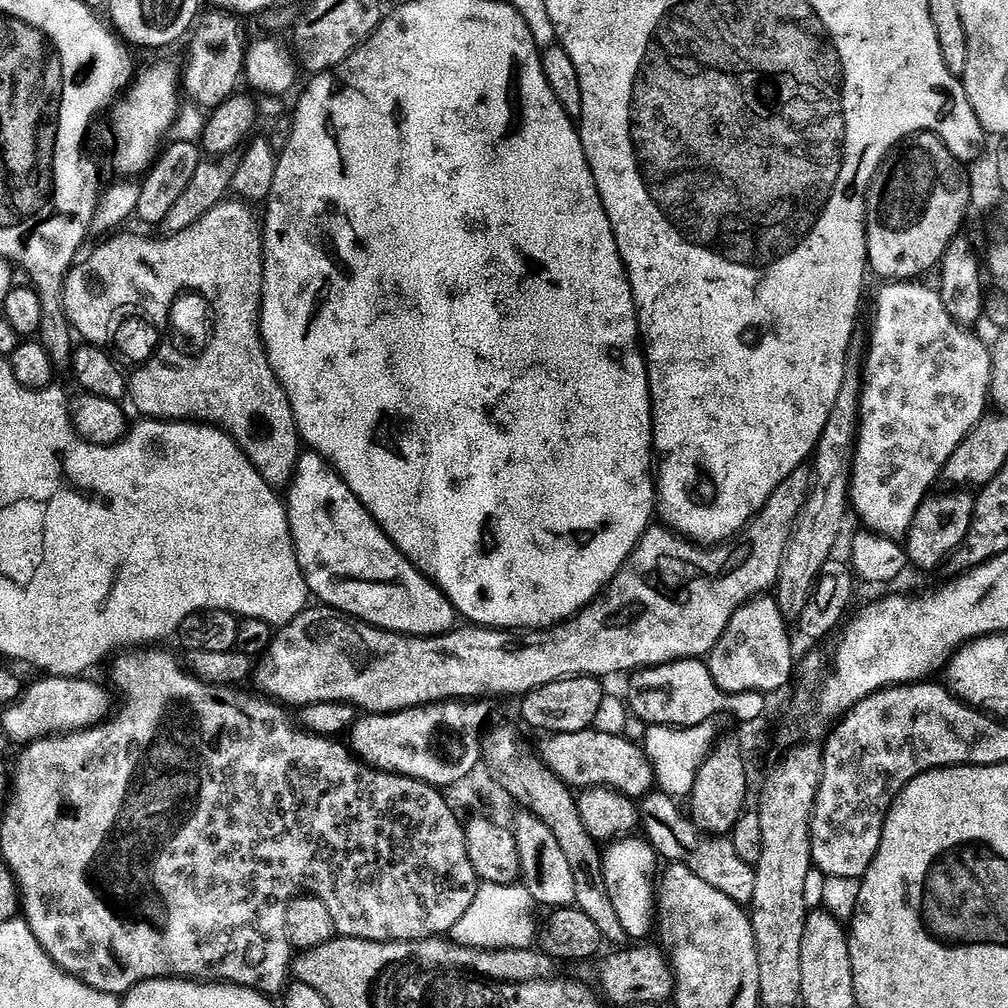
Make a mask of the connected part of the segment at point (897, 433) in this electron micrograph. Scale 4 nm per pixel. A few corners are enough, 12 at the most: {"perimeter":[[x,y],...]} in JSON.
{"perimeter":[[875,293],[851,507],[895,542],[984,419],[989,345]]}

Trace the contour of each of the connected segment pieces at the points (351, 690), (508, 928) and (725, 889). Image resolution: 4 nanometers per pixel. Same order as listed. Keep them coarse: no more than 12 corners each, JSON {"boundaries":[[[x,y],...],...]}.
{"boundaries":[[[593,601],[524,635],[312,606],[255,665],[284,706],[390,714],[612,678]],[[481,883],[450,938],[473,950],[532,948],[538,901]],[[660,790],[639,801],[642,832],[726,898],[751,905],[755,867],[709,838]]]}

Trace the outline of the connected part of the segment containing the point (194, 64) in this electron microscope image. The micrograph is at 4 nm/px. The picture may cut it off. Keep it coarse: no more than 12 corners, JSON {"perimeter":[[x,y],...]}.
{"perimeter":[[208,10],[184,76],[191,103],[215,110],[245,75],[241,21]]}

